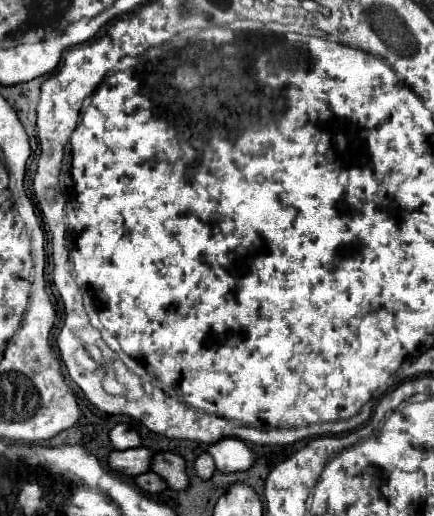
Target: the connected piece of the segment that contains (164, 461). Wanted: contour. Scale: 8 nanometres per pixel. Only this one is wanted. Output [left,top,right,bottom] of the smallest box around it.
[152,452,190,490]

